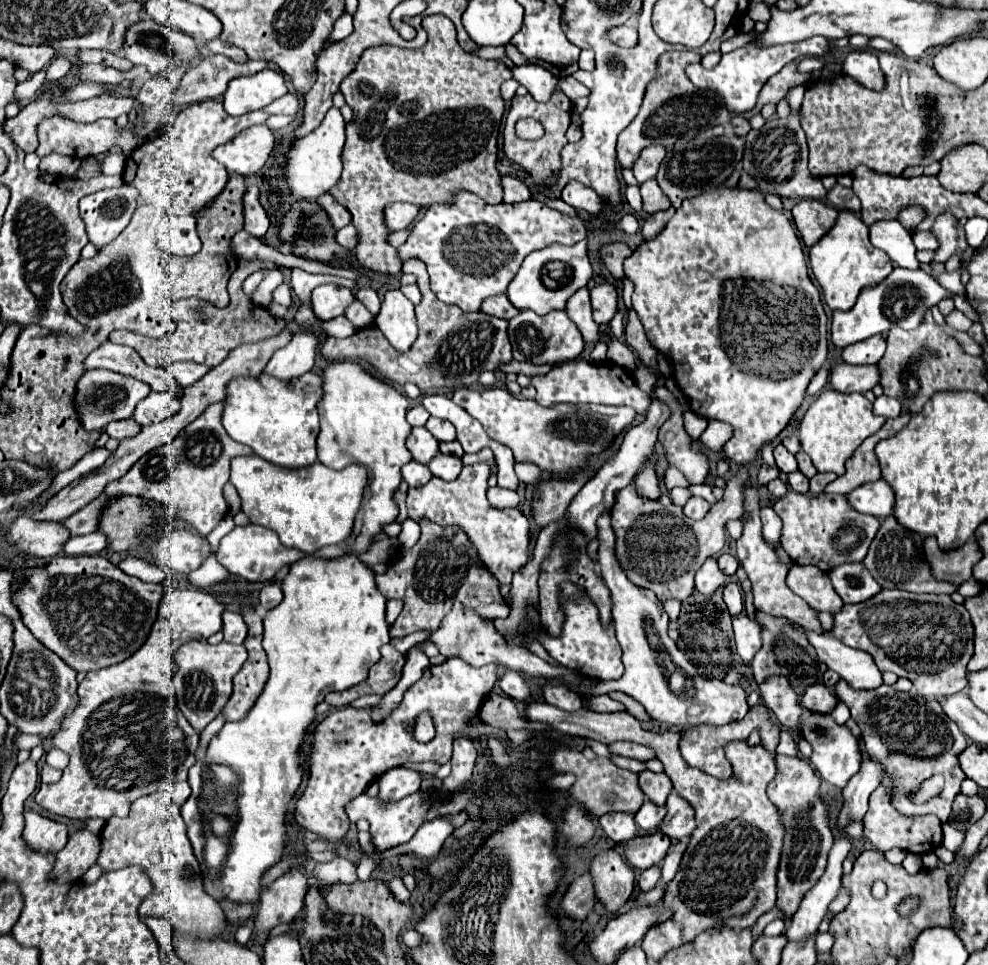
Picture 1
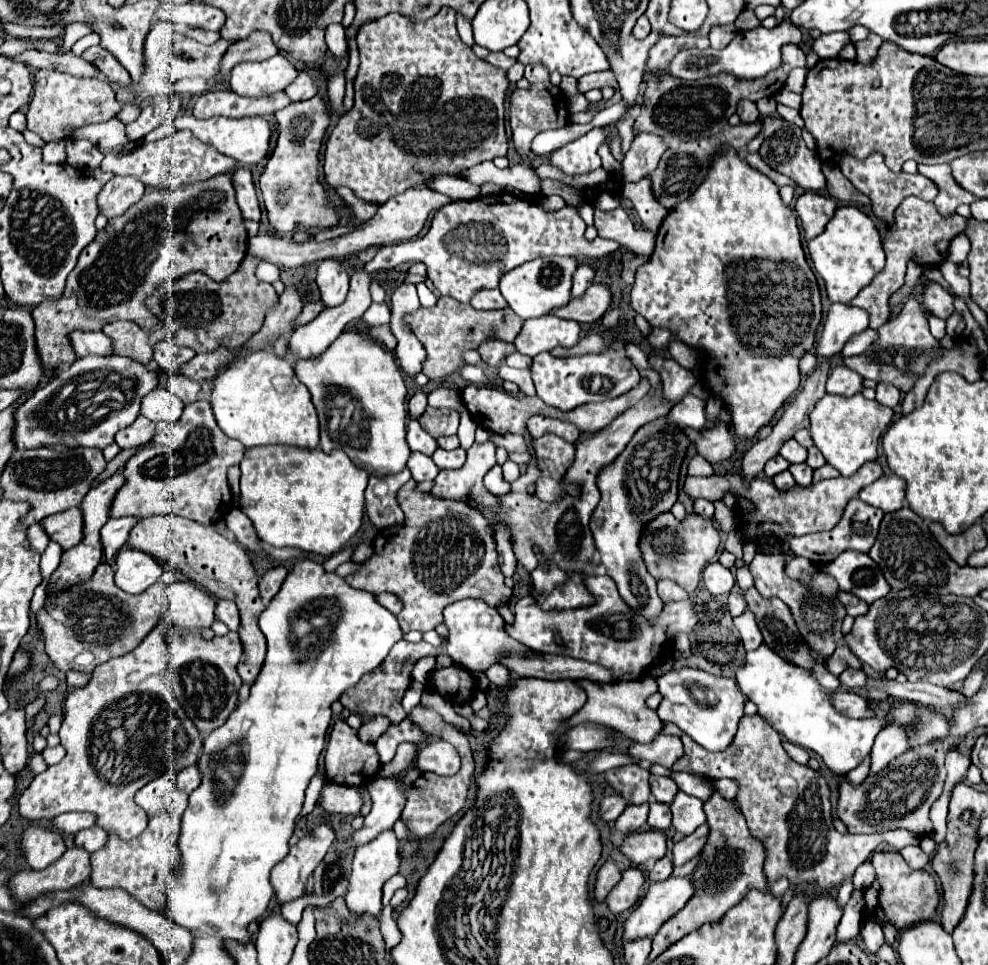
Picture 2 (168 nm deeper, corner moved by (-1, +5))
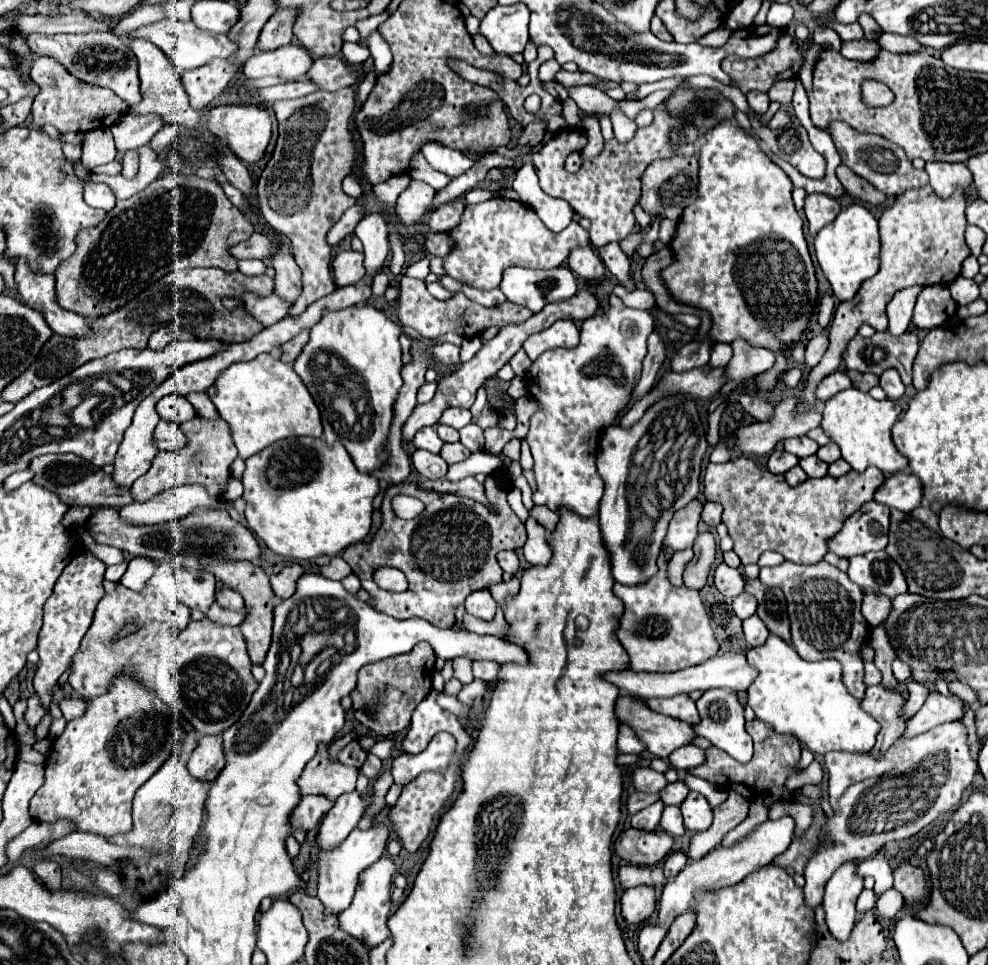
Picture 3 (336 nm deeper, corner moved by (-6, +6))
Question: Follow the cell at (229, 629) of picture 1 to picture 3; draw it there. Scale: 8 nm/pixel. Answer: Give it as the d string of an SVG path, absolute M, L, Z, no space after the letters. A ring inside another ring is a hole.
M224 586L216 590L216 602L218 602L220 606L224 606L224 608L230 608L230 610L240 610L240 608L244 606L242 596L240 596L236 590L224 588Z

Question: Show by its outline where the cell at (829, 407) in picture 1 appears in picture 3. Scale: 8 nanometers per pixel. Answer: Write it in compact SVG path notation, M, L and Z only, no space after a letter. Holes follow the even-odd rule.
M848 388L844 392L838 392L824 404L824 418L822 418L822 428L824 432L836 442L842 450L842 458L856 470L864 472L868 466L880 468L884 474L896 474L904 468L908 468L908 458L902 456L892 438L890 438L890 428L898 420L902 408L898 402L892 400L874 400L870 394L860 392L856 388Z

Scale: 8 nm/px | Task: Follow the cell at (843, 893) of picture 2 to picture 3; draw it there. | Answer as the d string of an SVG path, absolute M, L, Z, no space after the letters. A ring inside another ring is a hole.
M882 848L880 852L876 852L876 856L860 862L858 872L860 872L862 876L870 875L875 877L876 894L878 895L886 892L888 888L892 888L892 882L894 882L894 878L892 878L892 868L890 868L890 864L888 864L888 858L886 858L886 850L884 850L884 848Z

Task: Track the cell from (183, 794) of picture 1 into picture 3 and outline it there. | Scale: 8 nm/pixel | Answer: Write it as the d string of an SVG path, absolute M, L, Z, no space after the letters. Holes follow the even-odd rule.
M200 736L198 744L188 760L188 770L198 780L216 780L220 770L224 768L224 750L222 736Z

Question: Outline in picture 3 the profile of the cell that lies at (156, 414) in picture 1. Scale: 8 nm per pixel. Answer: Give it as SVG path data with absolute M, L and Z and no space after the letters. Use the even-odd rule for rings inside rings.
M170 394L170 396L164 396L158 404L156 404L156 412L162 420L168 420L168 422L176 422L176 424L182 424L182 422L188 422L196 416L196 410L192 408L192 404L180 396L180 394Z

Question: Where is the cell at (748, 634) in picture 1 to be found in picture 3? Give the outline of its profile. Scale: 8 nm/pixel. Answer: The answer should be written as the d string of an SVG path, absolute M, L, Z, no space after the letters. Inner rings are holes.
M756 614L744 620L744 636L746 636L746 642L748 642L750 646L760 646L760 644L764 644L766 638L768 638L768 634L770 634L770 632L768 632L766 624L764 624Z

